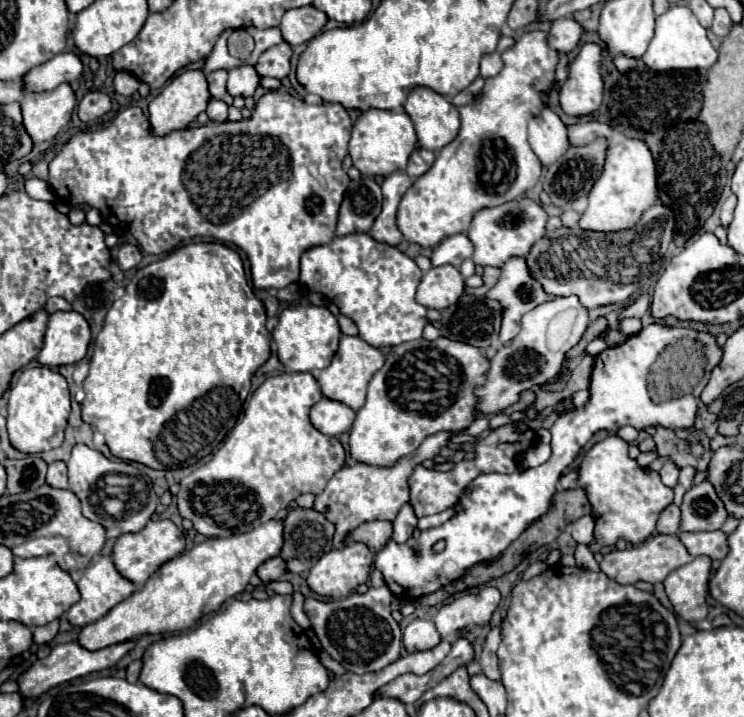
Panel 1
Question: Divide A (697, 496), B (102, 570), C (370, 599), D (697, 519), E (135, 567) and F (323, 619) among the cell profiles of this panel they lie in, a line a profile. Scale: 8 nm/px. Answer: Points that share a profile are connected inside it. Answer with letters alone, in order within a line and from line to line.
A D
B
C F
E

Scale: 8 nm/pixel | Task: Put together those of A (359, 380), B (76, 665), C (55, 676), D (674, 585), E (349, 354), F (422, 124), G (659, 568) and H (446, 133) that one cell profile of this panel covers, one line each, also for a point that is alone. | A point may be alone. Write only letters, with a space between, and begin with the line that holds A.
A E
B C
D
F H
G

